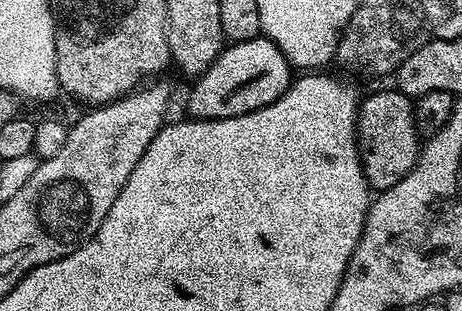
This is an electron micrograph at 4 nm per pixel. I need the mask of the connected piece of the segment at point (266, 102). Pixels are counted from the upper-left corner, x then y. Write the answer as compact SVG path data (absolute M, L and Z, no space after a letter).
M262 34L228 43L203 75L192 83L195 85L187 96L186 115L196 120L220 120L269 106L291 87L291 72L293 66L283 51Z

